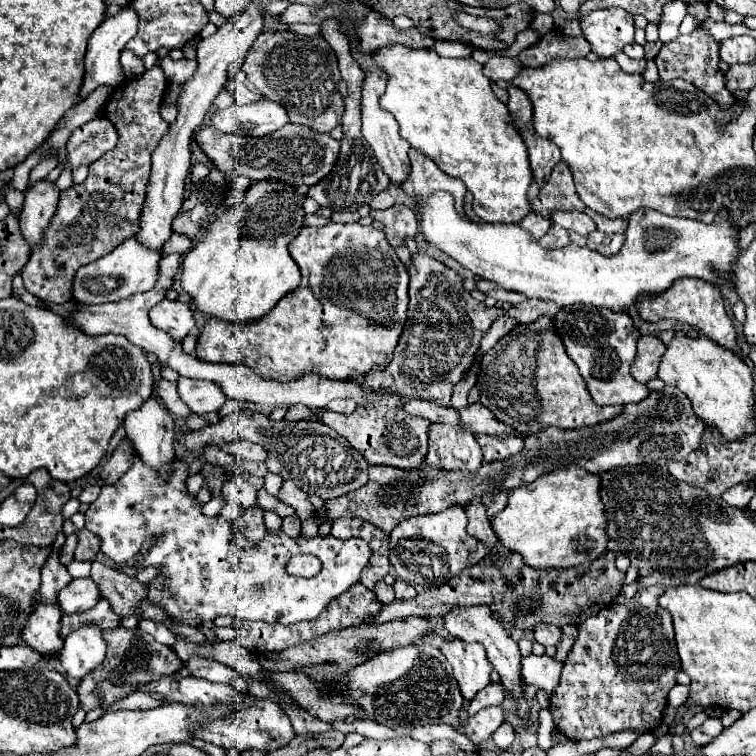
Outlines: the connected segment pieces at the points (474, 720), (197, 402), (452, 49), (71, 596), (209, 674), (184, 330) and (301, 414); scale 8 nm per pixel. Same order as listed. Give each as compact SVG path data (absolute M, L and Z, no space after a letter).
M500 705L494 707L484 707L476 715L472 715L466 725L464 733L470 737L474 745L482 745L482 741L490 739L490 735L504 723L504 709Z
M178 379L178 393L182 401L196 413L218 413L226 401L226 395L216 387L216 383L196 381L196 379Z
M436 41L434 49L442 57L470 57L470 53L472 53L470 45L458 43L458 41Z
M72 579L58 595L60 609L68 615L92 609L100 601L100 591L92 579Z
M192 655L188 661L186 661L186 667L190 669L192 675L196 677L202 677L202 679L208 679L208 681L218 681L218 683L230 683L230 679L236 677L234 669L224 665L224 663L218 663L218 661L210 661L210 659L202 659L198 655Z
M160 301L150 309L150 321L172 335L174 341L182 341L190 331L194 331L194 313L188 303L180 301Z
M294 405L284 415L284 421L300 421L300 419L312 419L312 411L304 405Z

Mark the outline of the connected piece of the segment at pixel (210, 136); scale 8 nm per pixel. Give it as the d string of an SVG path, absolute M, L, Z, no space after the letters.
M286 123L282 129L260 139L246 135L228 135L216 131L214 127L202 127L196 135L196 143L210 157L210 161L224 173L244 169L242 173L252 181L276 179L294 187L316 185L322 177L330 173L340 153L340 143L336 139L332 139L330 135L320 135L310 127L300 127L296 123Z

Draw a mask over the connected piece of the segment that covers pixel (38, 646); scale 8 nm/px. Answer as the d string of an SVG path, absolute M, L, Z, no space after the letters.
M36 603L36 609L22 633L24 643L46 659L56 657L64 645L64 639L60 637L60 617L62 615L54 605Z

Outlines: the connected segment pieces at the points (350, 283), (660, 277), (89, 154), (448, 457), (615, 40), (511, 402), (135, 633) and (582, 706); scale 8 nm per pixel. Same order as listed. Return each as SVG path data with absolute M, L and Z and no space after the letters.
M328 223L324 227L300 227L300 233L288 245L292 259L302 271L300 285L284 295L278 305L258 321L226 323L210 319L200 337L196 355L210 363L240 363L256 375L274 381L294 381L302 375L316 373L326 379L348 381L368 371L384 369L394 353L408 309L408 271L396 257L386 235L360 223Z
M438 191L430 197L418 199L416 201L416 213L420 221L420 231L424 239L438 247L442 253L446 253L450 259L458 261L464 269L474 273L480 279L494 281L496 285L508 289L508 291L518 291L524 293L526 297L536 297L536 299L548 299L554 301L560 307L574 305L574 303L584 303L584 305L594 305L594 307L608 307L612 311L626 311L632 309L636 303L638 293L662 293L668 289L676 279L682 277L698 277L704 281L714 283L716 277L726 277L732 273L732 261L738 255L738 233L740 229L732 227L732 219L728 211L720 211L716 215L716 221L706 225L700 221L692 219L682 219L682 217L668 217L660 215L656 211L636 211L634 215L628 217L628 231L626 231L626 243L622 245L618 255L606 257L600 255L598 251L592 251L588 247L578 247L578 245L568 245L562 249L544 249L538 245L528 231L520 229L518 225L504 225L504 223L474 223L458 215L454 207L452 195Z
M98 115L96 119L88 121L86 125L74 129L74 133L68 139L68 161L70 169L76 169L82 163L94 163L100 159L106 151L114 149L118 143L114 125Z
M432 425L428 463L446 469L460 467L462 471L478 471L482 465L482 449L476 437L462 427Z
M600 9L582 15L582 35L600 57L614 57L624 45L634 41L634 21L624 9Z
M540 317L526 325L516 325L508 335L504 335L494 349L490 349L478 369L476 389L480 391L480 403L492 411L492 415L514 427L522 435L532 435L544 427L560 427L560 429L580 429L580 427L594 427L606 423L622 413L622 407L600 407L596 405L586 387L584 379L580 379L578 367L564 351L564 343L560 343L560 335L556 335L556 325L552 317Z
M118 627L118 629L104 631L102 635L104 635L104 641L108 645L106 659L102 661L102 665L98 665L98 669L88 673L88 677L84 677L78 685L80 705L84 711L96 709L96 707L102 707L106 711L118 699L128 697L138 685L172 675L184 665L182 659L178 659L170 647L158 643L152 635L144 633L142 629Z
M640 587L636 597L626 603L606 607L594 617L588 617L578 627L578 639L564 663L560 685L550 697L550 711L560 733L572 741L604 737L622 729L652 731L662 723L664 709L668 705L668 691L676 685L676 673L680 671L680 657L674 645L672 617L658 605L658 597L664 587Z

